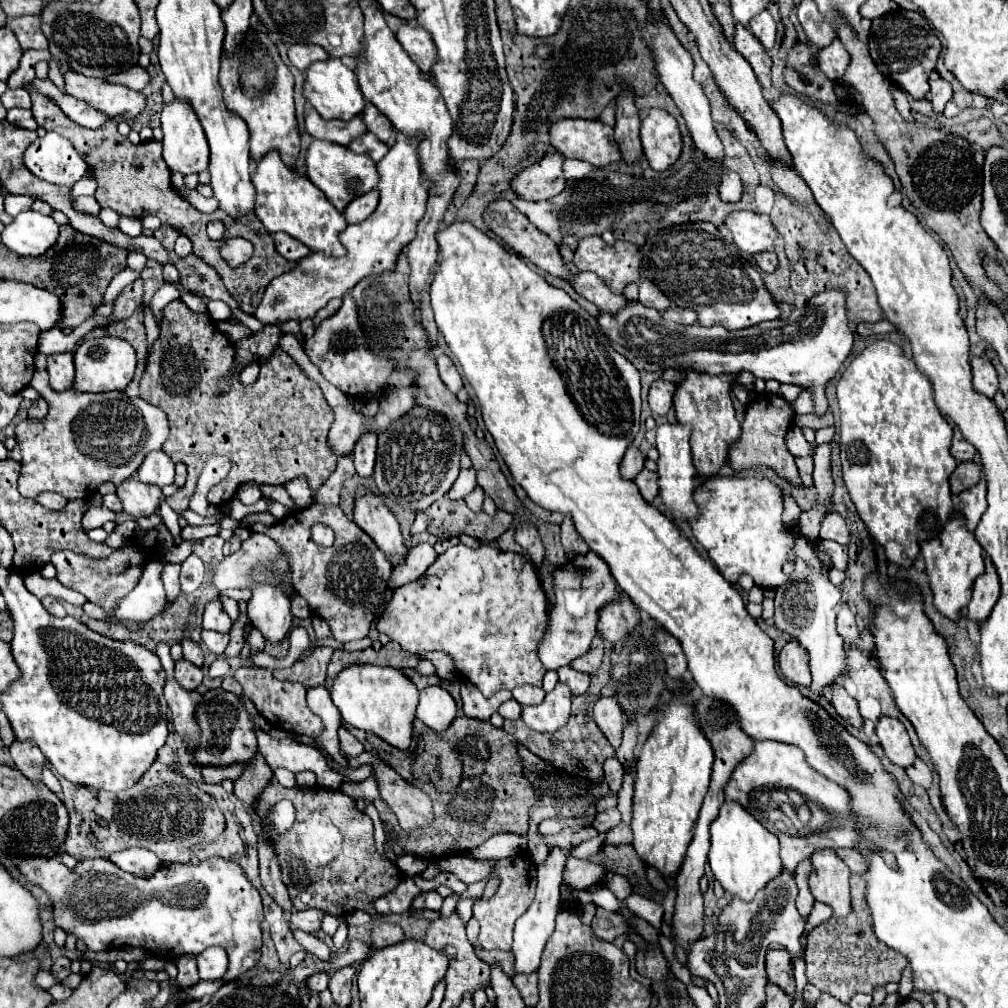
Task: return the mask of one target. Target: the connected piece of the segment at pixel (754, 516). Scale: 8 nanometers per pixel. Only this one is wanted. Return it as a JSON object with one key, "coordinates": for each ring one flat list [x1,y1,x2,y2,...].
{"coordinates":[[714,476,694,488,694,502,700,512,688,522,692,536,730,584,736,584,740,574,750,574,758,588,776,588,788,580,782,574,782,566,786,560,794,562,796,558,792,554,794,532,780,522,784,510,782,494,772,482,764,478]]}

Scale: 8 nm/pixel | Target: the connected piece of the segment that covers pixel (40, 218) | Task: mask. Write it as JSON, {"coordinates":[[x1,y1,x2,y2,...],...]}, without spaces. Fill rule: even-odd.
{"coordinates":[[34,210,22,212,2,232,2,242,20,256,42,256,58,242,60,226,52,216]]}

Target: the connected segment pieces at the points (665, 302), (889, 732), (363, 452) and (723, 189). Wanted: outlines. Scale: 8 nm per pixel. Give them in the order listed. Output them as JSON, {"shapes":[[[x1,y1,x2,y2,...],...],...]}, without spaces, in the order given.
{"shapes":[[[650,280,640,282,640,298,638,298,638,302,644,304,644,306,652,306,652,308,656,308,660,312,664,312,670,306,670,300]],[[882,716,876,724,876,734,884,748,884,754,894,764,898,764,902,768,908,768,914,764,916,754,914,754,914,748,912,748,912,742,908,738,904,724,900,724,896,718]],[[364,432,352,452,354,464,356,464,356,474,368,478,374,472,374,460,376,460,376,434,374,432]],[[722,170,722,182,718,186,718,192,720,192,720,200,726,202,726,204,738,202,742,198,742,194,744,194,740,176,736,172,732,172,732,170]]]}

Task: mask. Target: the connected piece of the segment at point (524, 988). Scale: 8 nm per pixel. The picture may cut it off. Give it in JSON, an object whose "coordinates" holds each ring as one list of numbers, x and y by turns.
{"coordinates":[[526,974,526,976,518,976,514,978,516,988,520,990,520,996,524,1000,526,1006,536,1006,538,1002,538,974]]}

